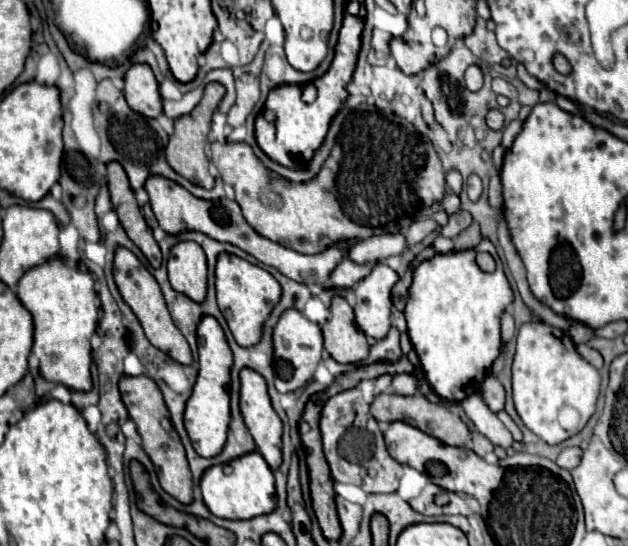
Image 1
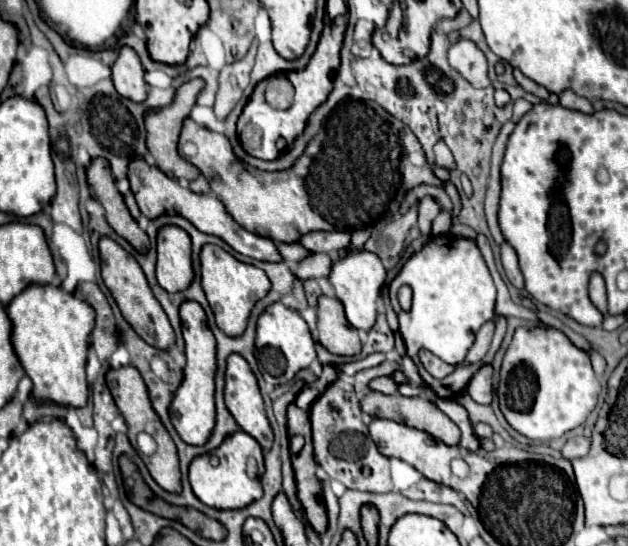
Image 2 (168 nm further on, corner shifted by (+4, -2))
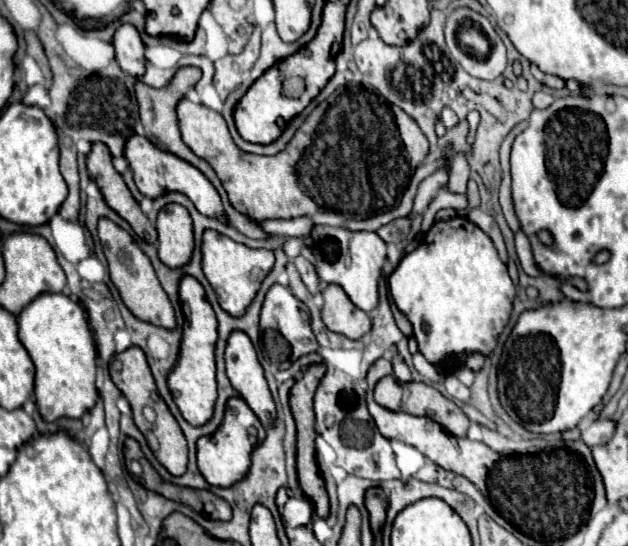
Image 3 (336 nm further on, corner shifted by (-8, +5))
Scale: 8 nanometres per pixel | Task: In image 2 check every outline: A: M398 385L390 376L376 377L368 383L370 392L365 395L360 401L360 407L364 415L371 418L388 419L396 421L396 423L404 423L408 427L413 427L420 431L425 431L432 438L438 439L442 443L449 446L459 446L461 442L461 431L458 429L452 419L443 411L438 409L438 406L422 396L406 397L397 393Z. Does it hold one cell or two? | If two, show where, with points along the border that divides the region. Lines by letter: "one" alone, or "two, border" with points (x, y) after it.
A: two, border (370, 390), (379, 390), (387, 394), (396, 393)

